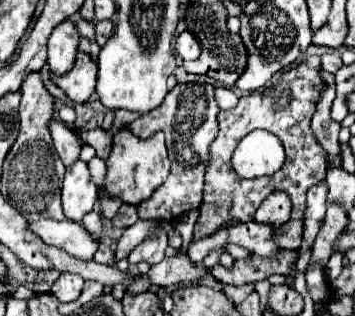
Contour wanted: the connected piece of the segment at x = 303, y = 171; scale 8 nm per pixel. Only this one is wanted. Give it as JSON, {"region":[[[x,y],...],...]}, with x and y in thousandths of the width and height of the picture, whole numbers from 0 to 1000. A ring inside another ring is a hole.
{"region":[[[865,180],[837,212],[803,225],[786,263],[775,263],[769,275],[690,301],[673,313],[662,345],[617,358],[617,427],[594,453],[594,478],[589,478],[594,503],[577,535],[577,611],[572,611],[572,642],[566,642],[566,687],[549,712],[544,763],[589,750],[639,693],[662,687],[673,699],[707,699],[724,655],[752,617],[763,617],[769,604],[797,604],[814,617],[825,642],[825,668],[820,668],[820,693],[797,718],[797,737],[803,744],[814,737],[814,756],[803,756],[792,782],[797,788],[848,782],[859,611],[870,592],[915,566],[915,541],[921,541],[921,491],[876,415],[876,370],[887,358],[899,294],[915,275],[915,256],[899,244],[899,212],[904,212],[899,180]],[[713,408],[752,408],[797,446],[808,503],[803,503],[803,522],[763,560],[685,566],[651,528],[651,497],[668,453],[679,446],[679,434],[690,434]]]}

